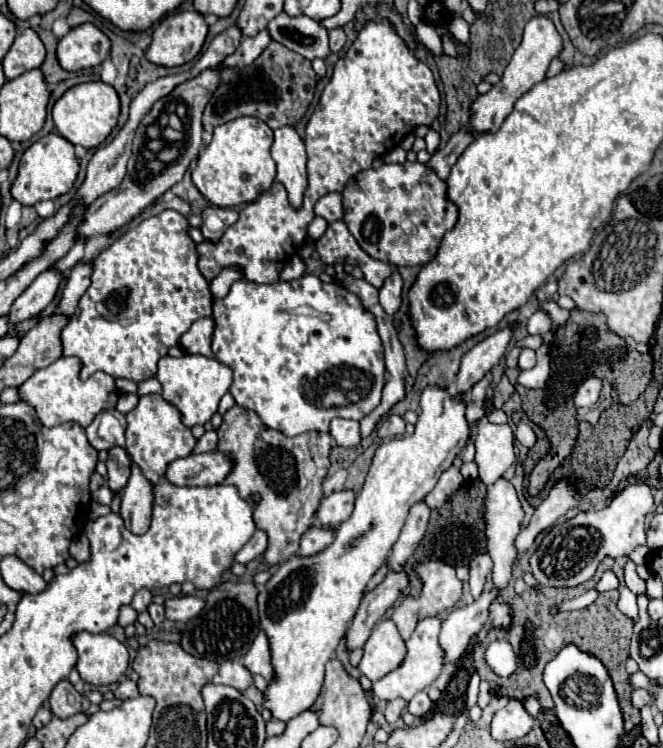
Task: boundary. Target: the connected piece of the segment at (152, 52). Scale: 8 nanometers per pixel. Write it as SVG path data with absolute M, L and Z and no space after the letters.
M175 12L159 22L145 56L159 66L181 66L191 62L203 48L207 22L199 12Z

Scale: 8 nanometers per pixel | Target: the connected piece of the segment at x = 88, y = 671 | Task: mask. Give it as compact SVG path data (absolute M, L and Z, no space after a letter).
M73 634L77 650L77 672L91 686L107 686L119 682L129 666L127 648L111 634Z

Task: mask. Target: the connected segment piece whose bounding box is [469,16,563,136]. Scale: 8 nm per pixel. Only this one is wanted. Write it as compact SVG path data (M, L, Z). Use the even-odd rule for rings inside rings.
M535 16L527 22L525 32L523 32L523 42L515 50L511 62L507 64L501 80L483 96L477 96L471 102L471 118L469 118L469 128L475 128L475 136L487 134L487 132L497 132L507 114L513 110L513 104L517 98L521 98L527 90L531 90L537 82L545 78L545 72L549 68L549 62L561 52L561 36L555 30L553 22L547 16Z

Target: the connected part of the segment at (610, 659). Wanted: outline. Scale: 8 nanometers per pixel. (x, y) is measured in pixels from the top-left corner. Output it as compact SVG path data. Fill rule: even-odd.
M543 586L527 588L521 596L513 596L513 600L511 600L511 606L515 612L513 624L507 630L491 630L489 628L485 642L507 640L517 654L517 670L507 680L501 680L499 676L495 676L495 672L491 672L491 668L487 668L483 656L479 656L481 652L485 652L485 646L487 646L483 642L479 648L475 648L477 650L475 668L481 676L481 680L487 680L491 684L493 692L499 696L507 696L507 698L515 698L515 700L525 700L529 696L537 696L541 706L549 710L549 708L553 708L553 700L551 700L551 696L543 684L543 678L541 678L543 668L561 650L561 646L573 642L581 650L597 656L609 670L613 684L615 684L615 692L617 692L621 708L623 708L625 730L631 732L641 722L639 710L631 704L631 692L633 692L633 686L629 684L631 674L625 670L625 662L629 658L629 640L631 640L631 632L633 632L633 620L617 610L617 598L619 598L619 592L609 590L609 592L599 594L595 604L591 604L585 610L551 614L549 608L545 608L545 588Z

